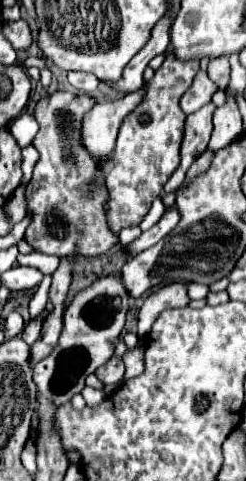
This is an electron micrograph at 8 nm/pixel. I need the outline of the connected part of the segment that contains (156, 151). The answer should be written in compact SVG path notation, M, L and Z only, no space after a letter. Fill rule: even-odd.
M167 50L167 60L155 72L153 80L145 86L149 88L145 100L125 118L125 124L119 130L117 146L111 158L111 170L107 172L109 188L109 226L119 232L127 226L139 226L143 216L149 212L151 202L163 192L165 182L179 166L179 146L185 126L185 112L179 106L181 96L193 84L195 74L199 72L199 60L173 60L173 50ZM147 114L149 122L141 122L141 116Z

